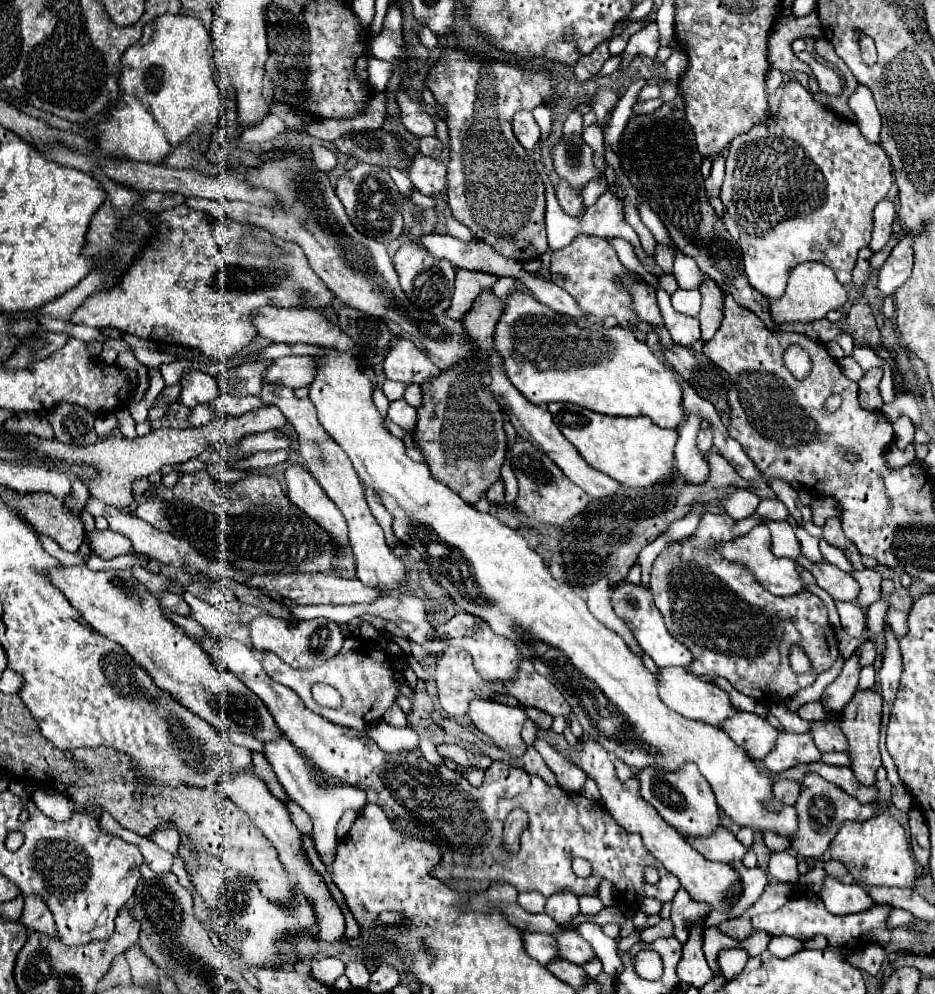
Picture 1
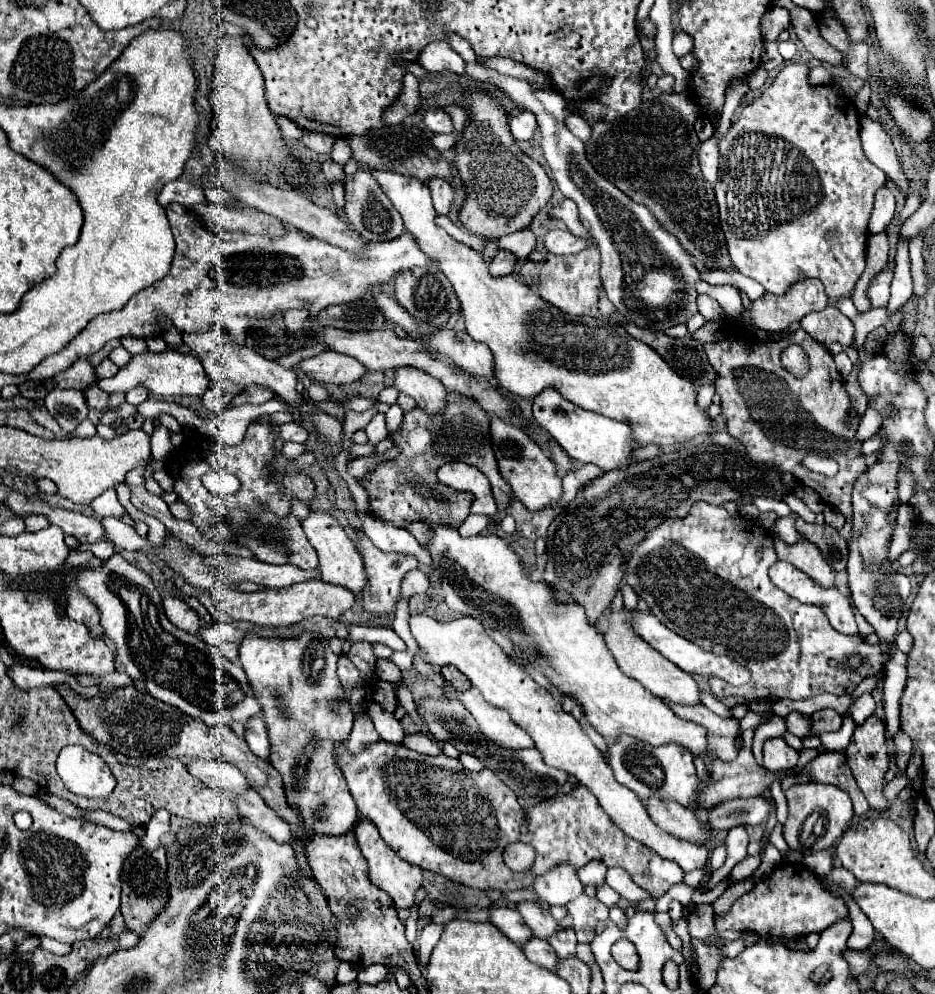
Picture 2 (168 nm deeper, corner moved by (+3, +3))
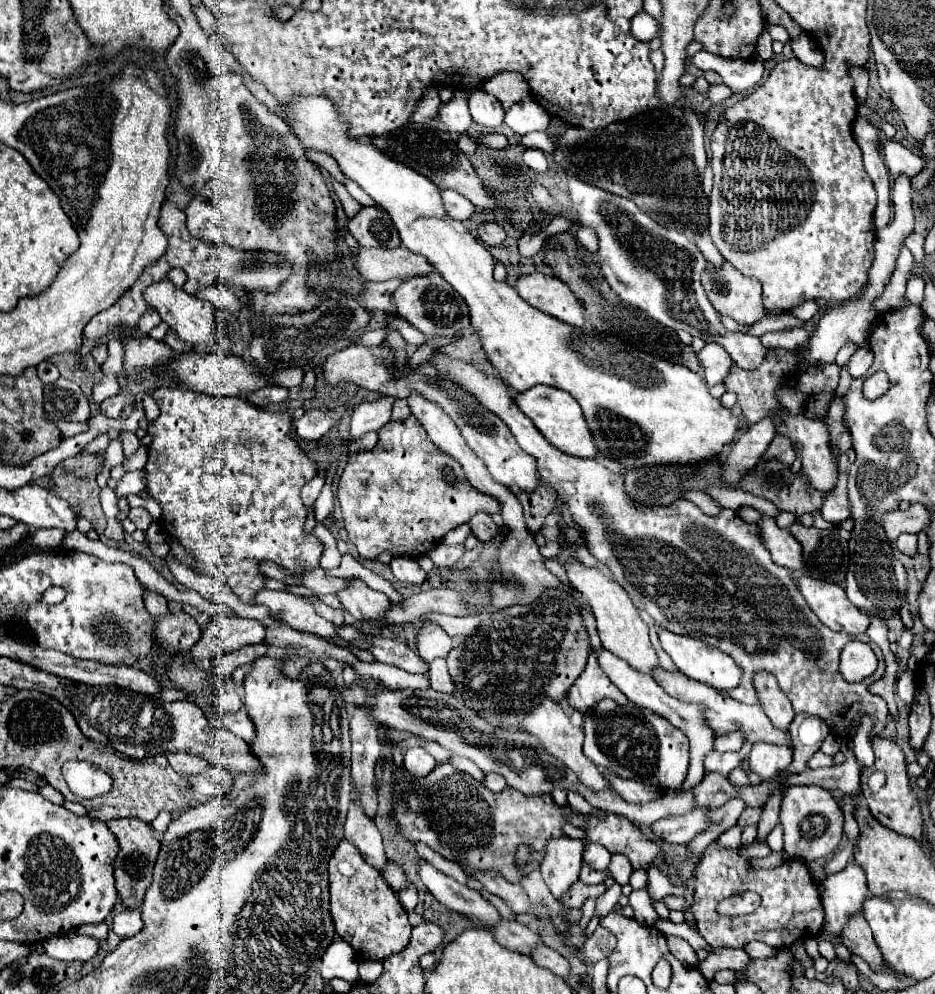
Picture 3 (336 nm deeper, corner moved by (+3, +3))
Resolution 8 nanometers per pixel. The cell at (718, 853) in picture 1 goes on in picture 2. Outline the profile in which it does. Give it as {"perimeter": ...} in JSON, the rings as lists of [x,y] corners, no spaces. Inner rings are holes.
{"perimeter":[[[653,796],[651,800],[645,800],[645,808],[659,828],[681,840],[705,844],[711,836],[709,828],[697,820],[695,812],[683,808],[681,804],[675,804],[671,800],[659,800],[657,796]]]}

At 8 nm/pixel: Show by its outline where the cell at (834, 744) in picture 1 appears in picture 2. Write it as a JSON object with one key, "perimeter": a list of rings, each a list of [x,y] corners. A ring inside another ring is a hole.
{"perimeter":[[[789,712],[787,716],[785,716],[785,726],[787,726],[787,730],[789,732],[793,732],[795,736],[799,736],[799,738],[803,738],[803,736],[807,736],[809,734],[809,730],[811,730],[811,724],[809,724],[809,716],[805,716],[805,714],[799,714],[799,712]]]}

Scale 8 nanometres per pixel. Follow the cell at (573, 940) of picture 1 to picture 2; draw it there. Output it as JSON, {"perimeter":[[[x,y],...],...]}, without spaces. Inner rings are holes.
{"perimeter":[[[527,900],[517,902],[517,910],[523,916],[525,924],[533,930],[535,936],[547,940],[549,936],[559,932],[559,926],[553,920],[553,916],[549,912],[543,912],[543,908],[539,908],[537,902],[527,902]]]}

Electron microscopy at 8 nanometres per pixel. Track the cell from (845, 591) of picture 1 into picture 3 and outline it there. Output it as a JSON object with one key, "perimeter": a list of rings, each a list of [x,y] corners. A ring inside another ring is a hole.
{"perimeter":[[[763,516],[757,526],[763,538],[763,544],[771,552],[771,558],[775,560],[775,564],[785,566],[789,570],[805,570],[803,548],[799,540],[791,536],[789,530],[779,528],[771,516]]]}

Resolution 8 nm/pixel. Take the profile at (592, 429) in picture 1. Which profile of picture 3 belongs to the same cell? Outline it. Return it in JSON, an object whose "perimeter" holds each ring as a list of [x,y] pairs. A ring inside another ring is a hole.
{"perimeter":[[[533,386],[523,394],[517,394],[515,398],[517,406],[523,410],[525,416],[531,418],[531,422],[539,428],[539,432],[559,450],[565,454],[577,456],[577,458],[597,458],[601,452],[595,444],[595,438],[591,436],[591,430],[587,426],[587,420],[579,408],[579,404],[565,392],[551,386]]]}

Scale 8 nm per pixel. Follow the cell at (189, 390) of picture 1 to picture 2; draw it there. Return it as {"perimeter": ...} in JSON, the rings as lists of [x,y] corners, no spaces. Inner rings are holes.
{"perimeter":[[[145,350],[143,354],[131,356],[129,364],[125,364],[113,378],[105,378],[99,382],[99,388],[105,392],[129,392],[135,386],[143,386],[159,396],[203,396],[209,388],[209,378],[195,356],[181,354],[175,350],[165,350],[155,354]]]}

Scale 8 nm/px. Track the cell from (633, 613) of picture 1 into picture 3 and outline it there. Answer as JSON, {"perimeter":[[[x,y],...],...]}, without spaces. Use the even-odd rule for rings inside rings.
{"perimeter":[[[667,630],[659,632],[659,642],[661,648],[671,656],[671,660],[675,662],[675,666],[689,678],[709,684],[717,690],[731,690],[741,682],[743,670],[735,664],[735,660],[731,656],[727,656],[725,652],[719,652],[719,648],[711,648],[709,644],[703,644],[703,640],[695,640],[689,636],[679,636]]]}

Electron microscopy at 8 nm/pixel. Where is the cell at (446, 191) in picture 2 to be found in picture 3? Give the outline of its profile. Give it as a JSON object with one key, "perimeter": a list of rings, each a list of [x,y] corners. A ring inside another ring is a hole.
{"perimeter":[[[441,190],[441,198],[443,198],[443,206],[451,218],[455,218],[455,220],[471,218],[471,202],[465,196],[457,194],[455,190]]]}

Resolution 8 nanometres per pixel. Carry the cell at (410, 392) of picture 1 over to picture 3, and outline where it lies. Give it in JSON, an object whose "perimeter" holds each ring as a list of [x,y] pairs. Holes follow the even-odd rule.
{"perimeter":[[[405,398],[395,400],[395,404],[393,404],[393,412],[391,412],[391,420],[405,420],[407,416],[411,416],[411,410],[409,410],[407,400],[405,400]]]}

